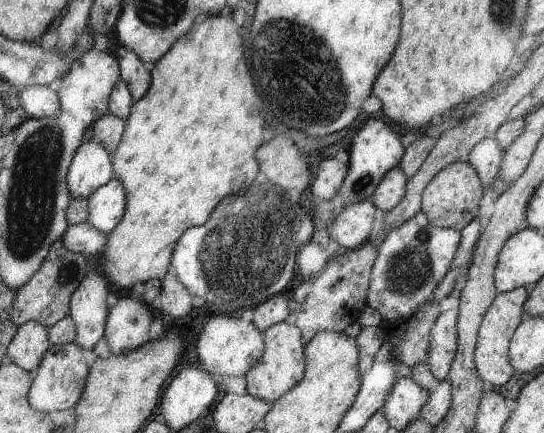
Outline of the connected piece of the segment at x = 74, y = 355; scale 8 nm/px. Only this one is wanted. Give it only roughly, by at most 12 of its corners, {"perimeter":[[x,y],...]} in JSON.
{"perimeter":[[77,343],[52,345],[28,401],[41,412],[74,408],[90,370]]}

